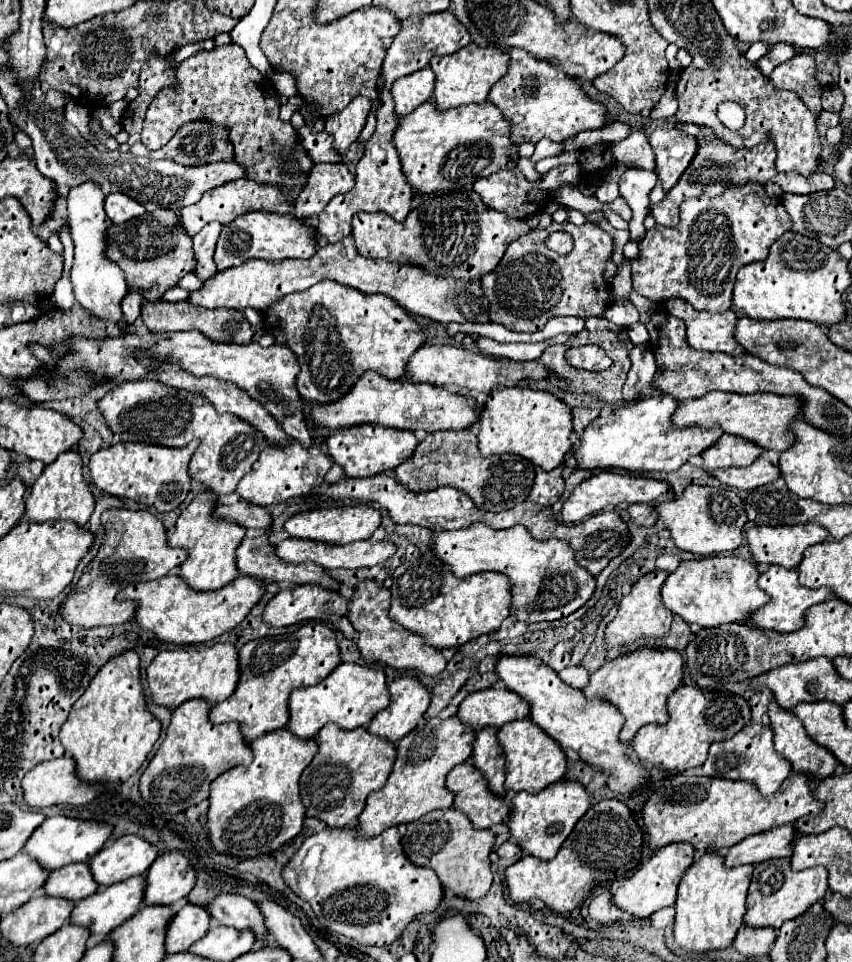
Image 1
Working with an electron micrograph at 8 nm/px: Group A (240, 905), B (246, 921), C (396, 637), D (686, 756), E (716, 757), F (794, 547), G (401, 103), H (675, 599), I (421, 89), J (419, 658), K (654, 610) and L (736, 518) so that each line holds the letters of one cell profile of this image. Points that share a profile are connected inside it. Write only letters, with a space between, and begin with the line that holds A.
A B
C J
D
E
F
G I
H
K
L

